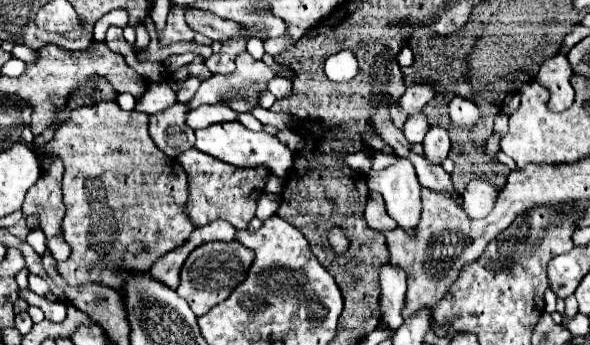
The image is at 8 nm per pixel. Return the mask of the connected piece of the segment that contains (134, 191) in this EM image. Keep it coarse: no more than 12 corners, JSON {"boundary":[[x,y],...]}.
{"boundary":[[96,102],[34,148],[64,162],[58,264],[120,288],[196,230],[150,114]]}

